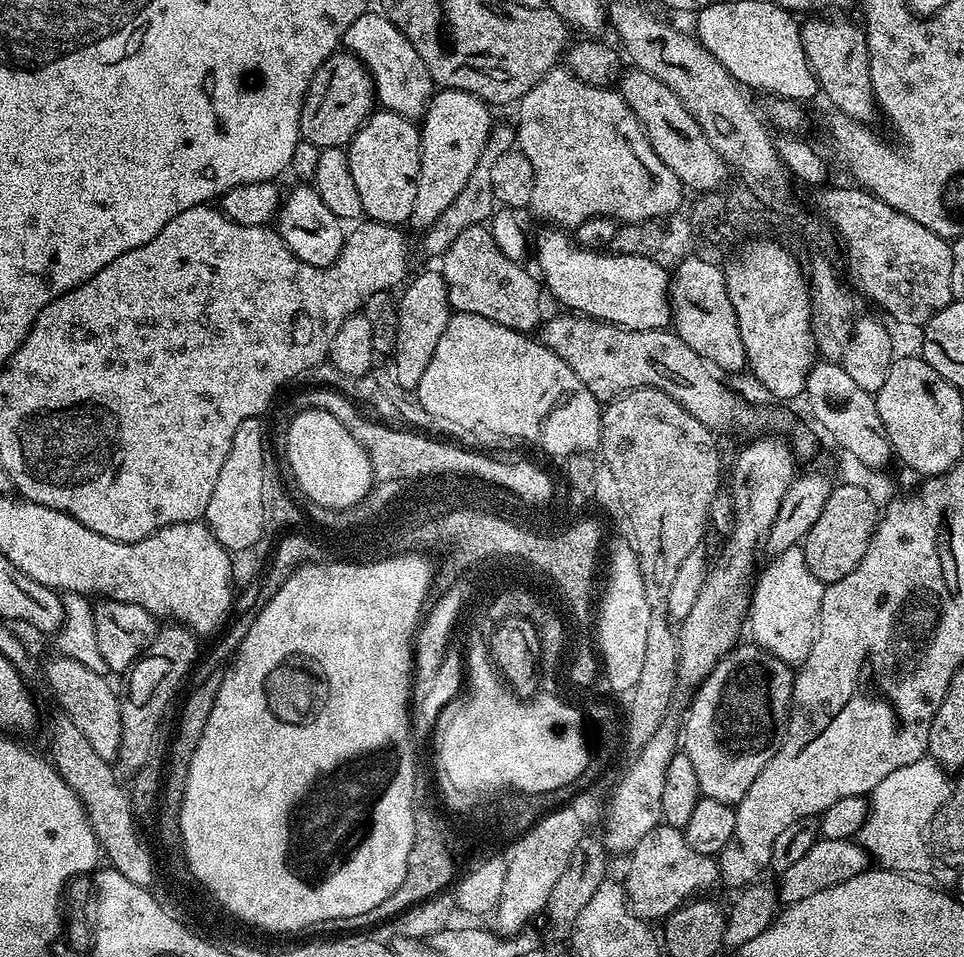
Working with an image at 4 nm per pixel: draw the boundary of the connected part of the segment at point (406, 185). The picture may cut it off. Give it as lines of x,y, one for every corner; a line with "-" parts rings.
387,110
373,111
347,145
350,174
362,198
364,216
383,224
403,225
414,210
420,173
420,129
413,121

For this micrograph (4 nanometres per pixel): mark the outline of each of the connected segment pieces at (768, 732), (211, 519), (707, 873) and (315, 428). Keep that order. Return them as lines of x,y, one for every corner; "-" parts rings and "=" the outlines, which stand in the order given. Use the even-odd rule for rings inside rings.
755,642
737,643
695,689
682,728
682,751
690,758
704,796
733,806
750,790
762,766
784,741
792,707
793,669
=
259,416
246,418
238,430
234,430
234,442
230,442
230,454
222,462
218,482
214,482
214,494
210,494
210,506
206,506
202,520
214,534
217,542
234,554
254,546
254,542
265,539
266,513
262,502
264,469
264,423
=
661,823
630,853
628,880
623,881
628,898
628,907
639,920
645,922
663,921
689,903
697,894
704,894
720,880
720,865
717,857
703,856
698,850
690,850
683,831
-
696,892
696,893
695,893
=
326,410
299,412
286,429
286,436
288,436
286,468
297,479
299,491
304,496
308,495
311,503
324,508
346,509
361,503
373,489
374,477
366,450
352,437
350,430
346,430
346,426
342,426
342,422
334,418
334,414
326,414

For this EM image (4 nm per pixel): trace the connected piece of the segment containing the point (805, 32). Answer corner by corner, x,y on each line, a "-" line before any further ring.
832,14
827,18
808,18
800,24
800,38
806,62
814,74
819,91
836,107
835,111
842,116
849,116
851,120
868,122
873,115
877,115
876,99
872,97
872,83
870,82
868,66
868,43
864,38
863,27
859,23
851,24
843,20
843,15

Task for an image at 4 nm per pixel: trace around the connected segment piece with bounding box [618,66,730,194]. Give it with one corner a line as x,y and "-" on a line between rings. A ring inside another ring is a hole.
632,66
619,77
618,91
626,106
630,106
654,154
658,154
658,158
662,158
662,162
674,170
685,189
692,191
693,188
696,194
723,189
723,184
730,177
728,163
710,146
710,138
702,134
702,126
698,126
690,110
678,102
678,94
674,94
674,90
658,82
653,75

